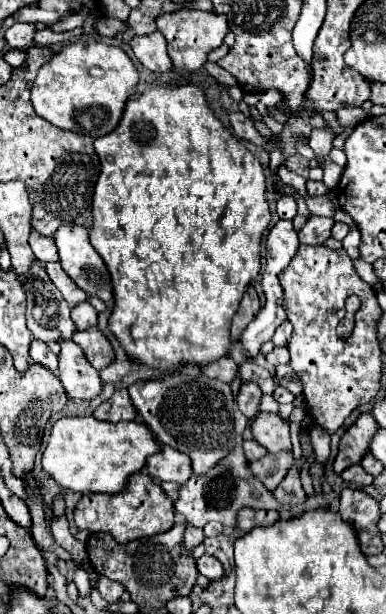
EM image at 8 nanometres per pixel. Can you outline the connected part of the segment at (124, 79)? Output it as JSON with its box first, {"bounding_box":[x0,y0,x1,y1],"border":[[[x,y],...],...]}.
{"bounding_box":[32,40,138,138],"border":[[[94,40],[74,42],[40,66],[32,86],[32,106],[38,116],[62,130],[100,138],[118,126],[136,86],[138,70],[120,46]]]}

